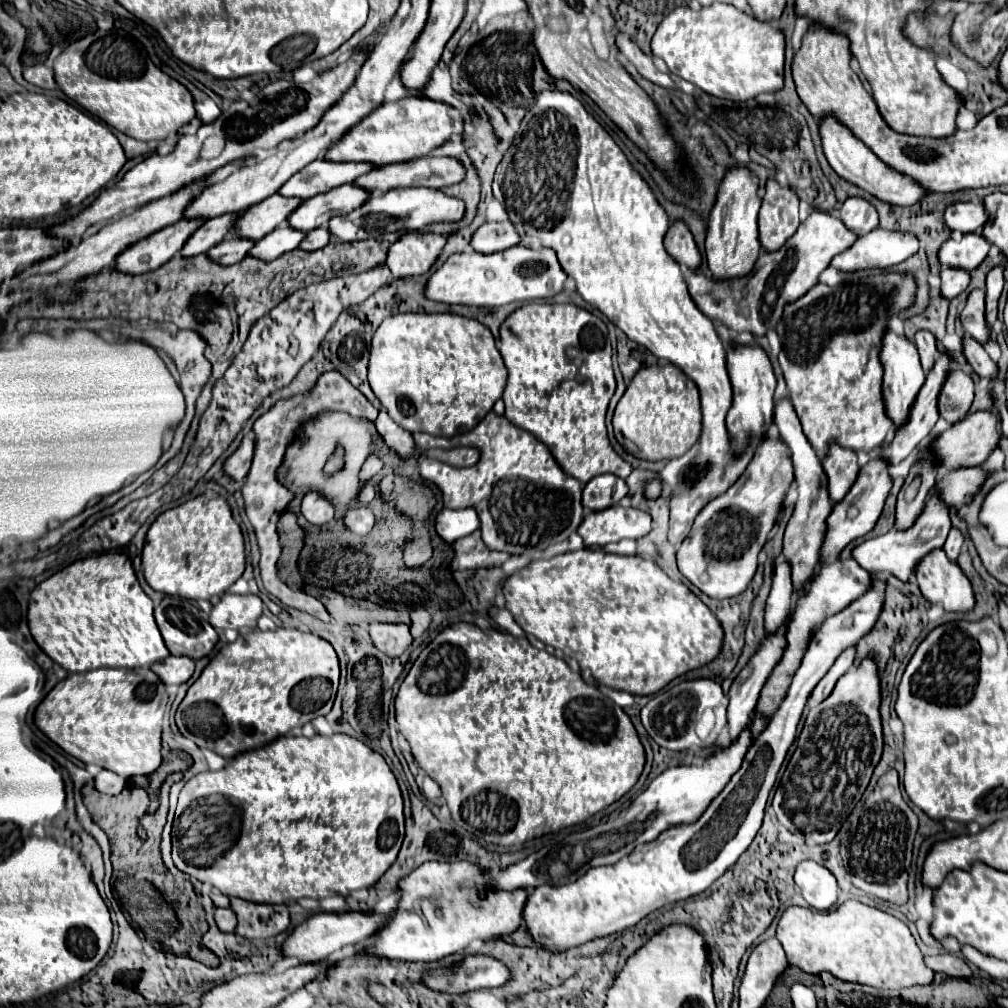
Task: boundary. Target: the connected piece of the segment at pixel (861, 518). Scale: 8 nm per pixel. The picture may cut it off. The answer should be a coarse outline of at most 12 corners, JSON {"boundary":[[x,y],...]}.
{"boundary":[[871,458],[833,506],[821,564],[865,536],[893,486],[889,462]]}

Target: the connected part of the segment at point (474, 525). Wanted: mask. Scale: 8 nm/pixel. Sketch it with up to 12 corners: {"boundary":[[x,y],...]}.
{"boundary":[[473,508],[435,514],[435,530],[455,542],[479,528]]}

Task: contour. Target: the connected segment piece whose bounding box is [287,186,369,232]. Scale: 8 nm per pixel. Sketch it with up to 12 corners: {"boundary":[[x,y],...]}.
{"boundary":[[339,186],[303,200],[287,222],[299,232],[359,208],[369,194]]}

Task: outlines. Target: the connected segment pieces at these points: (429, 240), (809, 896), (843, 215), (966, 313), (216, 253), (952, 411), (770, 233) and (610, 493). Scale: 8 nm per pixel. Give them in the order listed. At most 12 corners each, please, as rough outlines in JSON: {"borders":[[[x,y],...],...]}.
{"borders":[[[407,232],[391,244],[395,278],[425,274],[445,236]],[[813,860],[795,870],[801,896],[829,910],[839,896],[835,876]],[[847,198],[839,210],[847,230],[863,236],[879,228],[875,208]],[[973,290],[961,312],[965,332],[985,344],[985,292]],[[227,236],[207,256],[221,266],[241,262],[253,240]],[[953,370],[939,394],[939,414],[951,426],[973,404],[973,380]],[[769,178],[759,240],[779,250],[799,228],[799,196]],[[601,474],[585,484],[583,506],[605,510],[627,494],[625,480]]]}

